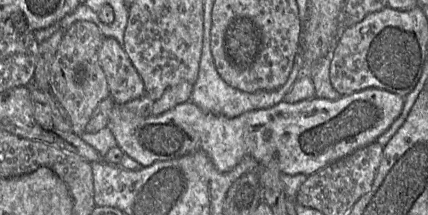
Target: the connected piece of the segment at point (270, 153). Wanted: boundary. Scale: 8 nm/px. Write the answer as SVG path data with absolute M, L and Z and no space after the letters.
M368 88L338 100L311 98L296 103L280 102L268 108L246 112L238 117L228 118L200 109L191 100L179 104L160 114L146 117L137 116L121 104L115 104L107 127L112 131L117 145L143 167L155 162L176 159L203 150L219 172L231 171L244 156L252 156L261 167L266 163L277 163L280 171L287 175L307 176L321 170L330 163L346 157L355 150L365 147L382 135L400 115L405 97L383 89Z

